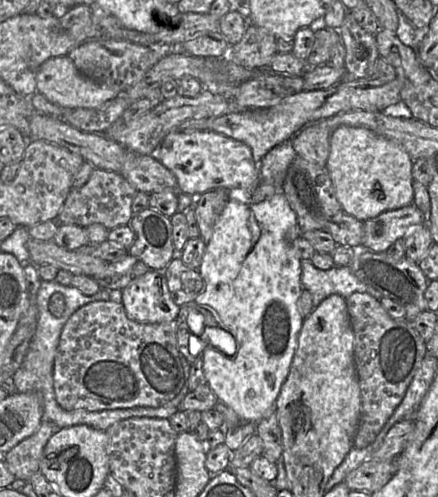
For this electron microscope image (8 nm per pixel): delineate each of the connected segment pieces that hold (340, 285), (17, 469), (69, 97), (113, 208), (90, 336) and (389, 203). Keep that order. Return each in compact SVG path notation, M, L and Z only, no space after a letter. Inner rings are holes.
M301 260L301 284L302 288L309 291L312 298L312 306L316 308L322 300L332 294L348 298L354 292L368 293L380 301L384 296L373 287L361 282L352 272L350 266L333 266L329 270L316 268L310 260Z
M42 421L38 429L30 437L22 440L11 450L3 455L8 470L17 478L29 481L30 478L37 472L40 472L40 462L48 440L52 435L57 433L60 429L55 423Z
M68 56L52 57L40 65L36 75L36 90L53 104L85 109L100 107L122 92L115 85L97 82L83 75Z
M94 168L89 180L83 186L71 189L56 221L59 224L81 227L99 223L108 230L128 225L133 217L132 202L137 192L121 173Z
M90 302L77 309L61 331L53 369L55 398L66 411L160 407L172 400L186 381L180 359L176 321L142 324L128 318L122 303Z
M339 126L330 134L326 169L336 198L347 215L364 222L379 214L413 204L414 160L397 143L363 127Z

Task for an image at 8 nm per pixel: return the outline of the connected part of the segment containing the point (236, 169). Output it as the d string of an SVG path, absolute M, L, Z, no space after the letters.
M172 131L164 137L155 156L177 179L178 193L198 196L214 189L240 188L252 193L261 182L259 164L253 160L251 148L245 143L214 131L179 132Z

